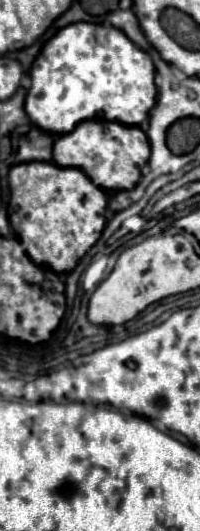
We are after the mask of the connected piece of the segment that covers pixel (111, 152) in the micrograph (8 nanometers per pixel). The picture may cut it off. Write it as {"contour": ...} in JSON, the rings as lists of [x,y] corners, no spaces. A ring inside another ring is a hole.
{"contour":[[[85,120],[73,132],[61,134],[53,144],[53,160],[57,166],[83,170],[103,190],[133,188],[141,176],[141,166],[149,160],[149,152],[149,140],[139,126],[107,120]]]}

